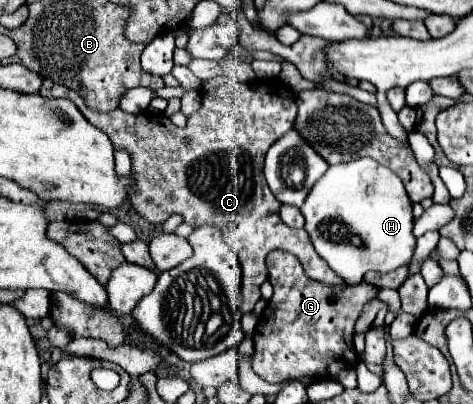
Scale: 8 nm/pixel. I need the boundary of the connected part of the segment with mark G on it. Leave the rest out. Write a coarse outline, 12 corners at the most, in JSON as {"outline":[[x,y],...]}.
{"outline":[[283,250],[253,334],[271,384],[329,380],[357,364],[355,320],[377,296],[331,288]]}

